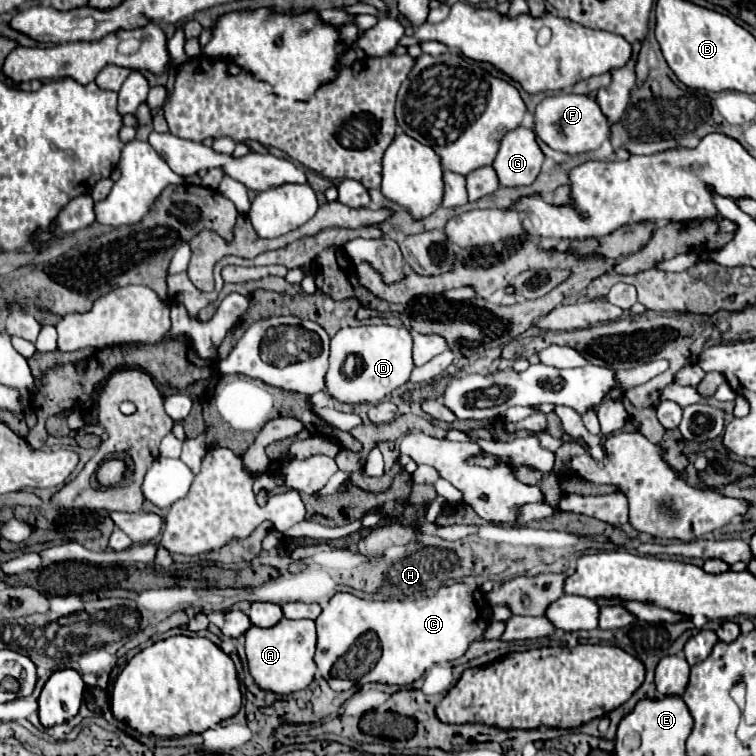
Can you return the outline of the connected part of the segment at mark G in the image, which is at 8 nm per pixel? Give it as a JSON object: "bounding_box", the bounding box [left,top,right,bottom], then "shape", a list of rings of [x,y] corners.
{"bounding_box":[493,126,543,186],"shape":[[[523,126],[507,132],[501,140],[499,152],[493,160],[499,184],[513,186],[531,186],[541,170],[543,152],[535,142],[535,132]]]}

